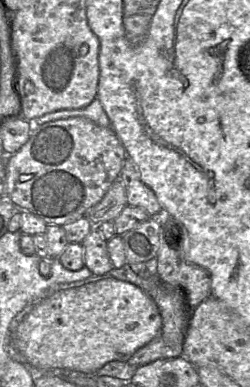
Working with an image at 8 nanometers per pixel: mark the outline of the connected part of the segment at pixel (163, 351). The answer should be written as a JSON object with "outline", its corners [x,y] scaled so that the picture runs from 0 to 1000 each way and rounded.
{"outline":[[[636,791],[632,798],[648,822],[648,848],[636,866],[556,899],[508,933],[512,941],[568,946],[624,930],[692,928],[728,920],[732,884],[720,884],[720,873],[716,881],[660,881],[660,827]]]}

